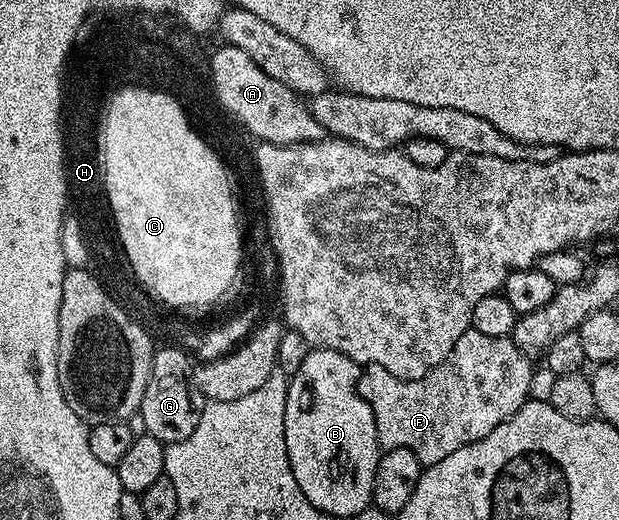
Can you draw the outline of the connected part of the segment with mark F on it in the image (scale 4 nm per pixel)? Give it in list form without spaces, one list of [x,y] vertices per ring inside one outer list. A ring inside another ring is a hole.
[[[469,329],[456,340],[458,354],[466,354],[466,366],[470,366],[470,378],[474,378],[474,370],[478,370],[478,398],[470,402],[470,398],[462,398],[462,382],[425,382],[422,378],[404,380],[392,376],[388,368],[380,368],[380,364],[365,367],[358,375],[358,391],[360,396],[372,408],[374,427],[378,437],[379,447],[383,451],[392,448],[408,448],[416,460],[420,460],[423,467],[436,464],[436,460],[444,460],[456,448],[464,448],[464,444],[472,444],[480,440],[478,434],[488,436],[492,428],[504,424],[531,397],[530,394],[530,366],[531,359],[524,357],[520,348],[516,348],[513,337],[484,336],[484,332]],[[470,406],[478,406],[478,426],[462,426],[466,418],[470,418]]]

